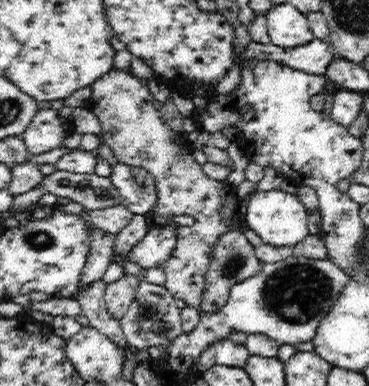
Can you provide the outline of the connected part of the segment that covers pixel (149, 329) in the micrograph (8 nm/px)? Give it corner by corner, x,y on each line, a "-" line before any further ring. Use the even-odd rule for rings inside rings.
142,281
127,313
119,320
128,344
146,350
151,345
168,345
181,333
180,310
165,286

